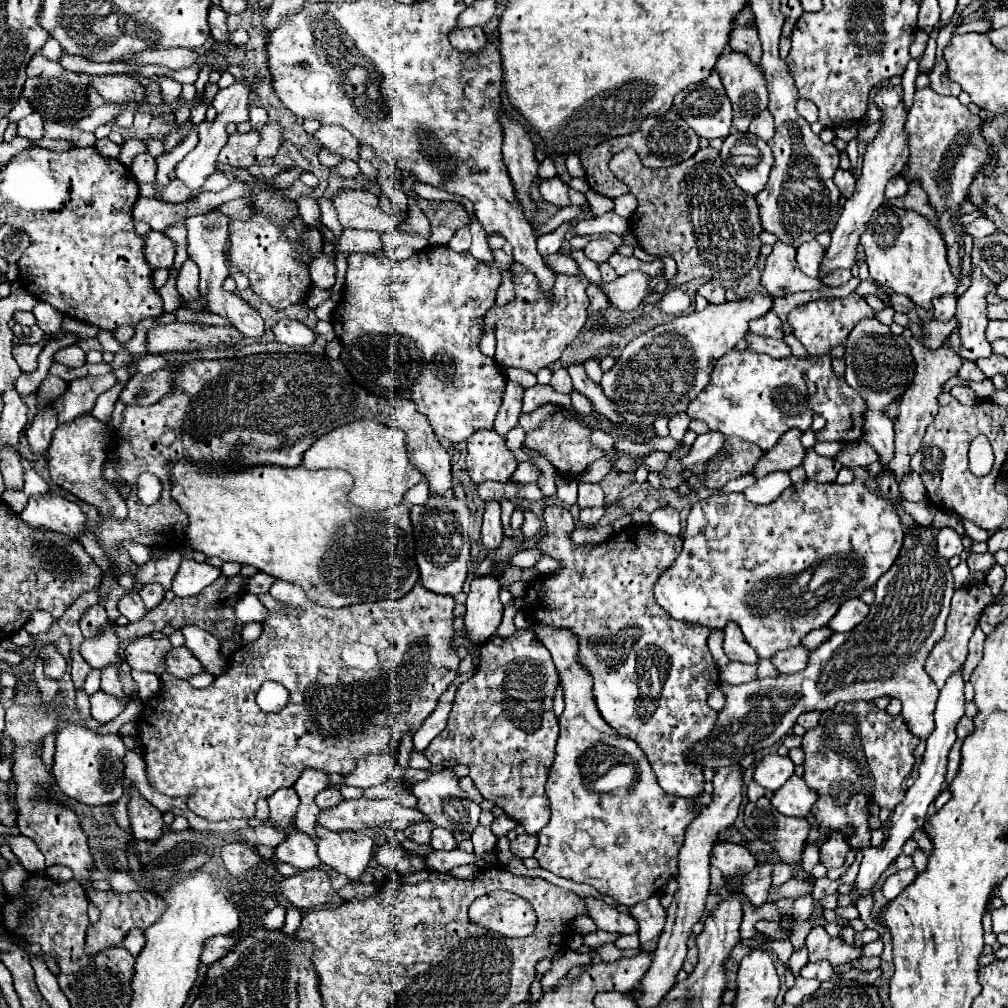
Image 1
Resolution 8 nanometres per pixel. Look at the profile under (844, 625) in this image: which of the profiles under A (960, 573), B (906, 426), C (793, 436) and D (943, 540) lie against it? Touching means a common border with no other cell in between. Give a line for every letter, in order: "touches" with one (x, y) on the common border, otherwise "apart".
A: apart
B: apart
C: apart
D: apart

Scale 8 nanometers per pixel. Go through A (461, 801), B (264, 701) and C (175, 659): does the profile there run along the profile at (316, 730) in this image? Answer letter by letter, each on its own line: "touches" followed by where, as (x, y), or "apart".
A: apart
B: touches (282, 707)
C: touches (169, 670)

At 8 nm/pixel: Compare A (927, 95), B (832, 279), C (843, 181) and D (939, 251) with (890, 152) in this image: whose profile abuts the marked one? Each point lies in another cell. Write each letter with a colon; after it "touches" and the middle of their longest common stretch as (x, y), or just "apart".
A: touches (907, 143)
B: touches (833, 270)
C: touches (854, 190)
D: touches (869, 219)

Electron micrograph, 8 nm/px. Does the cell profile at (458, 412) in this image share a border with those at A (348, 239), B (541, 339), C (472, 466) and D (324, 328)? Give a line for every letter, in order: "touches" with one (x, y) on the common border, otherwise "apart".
A: touches (359, 252)
B: touches (485, 314)
C: touches (477, 430)
D: touches (333, 328)

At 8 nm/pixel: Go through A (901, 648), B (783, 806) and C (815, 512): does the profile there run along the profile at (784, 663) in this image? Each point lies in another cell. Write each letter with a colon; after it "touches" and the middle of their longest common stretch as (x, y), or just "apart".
A: touches (801, 670)
B: apart
C: touches (784, 649)

